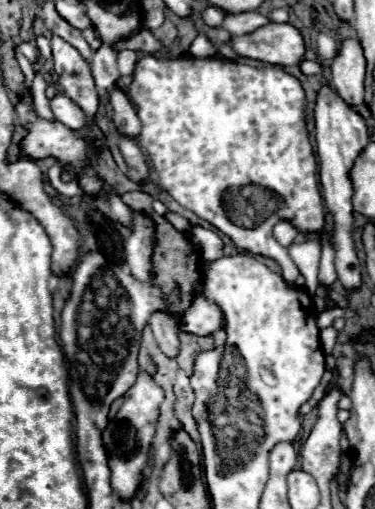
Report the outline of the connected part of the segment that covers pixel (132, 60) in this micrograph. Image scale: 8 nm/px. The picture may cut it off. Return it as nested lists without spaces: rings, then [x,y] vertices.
[[[123,49],[123,51],[119,51],[117,63],[119,63],[119,73],[121,75],[133,75],[135,65],[137,65],[137,53],[131,51],[131,49]]]

